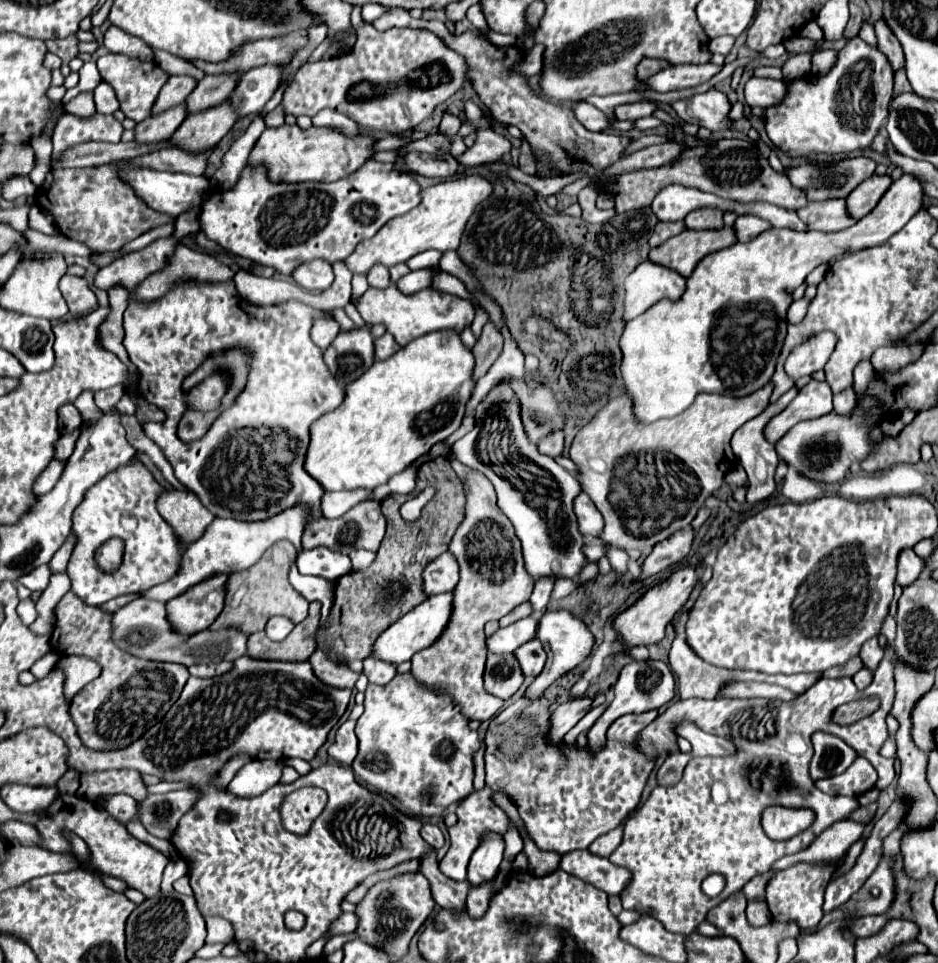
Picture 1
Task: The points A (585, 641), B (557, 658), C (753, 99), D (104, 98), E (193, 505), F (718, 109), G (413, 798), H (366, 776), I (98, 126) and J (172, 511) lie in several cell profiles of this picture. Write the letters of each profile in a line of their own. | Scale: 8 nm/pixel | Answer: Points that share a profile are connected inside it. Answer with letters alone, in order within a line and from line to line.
A B
C
D
E J
F
G H
I

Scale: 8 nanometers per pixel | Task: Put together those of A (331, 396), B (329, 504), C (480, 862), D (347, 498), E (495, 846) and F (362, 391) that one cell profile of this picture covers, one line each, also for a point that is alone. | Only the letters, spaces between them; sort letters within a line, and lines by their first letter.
A
B D
C E
F

